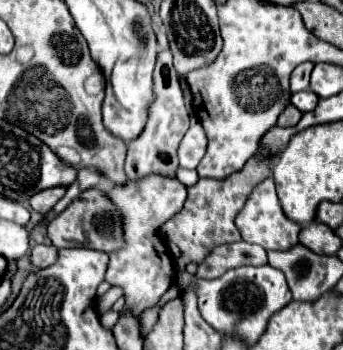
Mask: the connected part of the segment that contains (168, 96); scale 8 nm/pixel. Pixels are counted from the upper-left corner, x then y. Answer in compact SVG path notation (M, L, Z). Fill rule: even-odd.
M160 51L158 55L158 65L156 65L156 99L152 103L152 111L148 117L148 123L140 135L140 139L134 139L128 145L128 157L126 157L126 175L130 181L140 181L148 175L166 175L174 177L178 169L178 145L188 129L188 111L184 107L182 99L182 89L178 81L178 73L172 65L172 53Z

